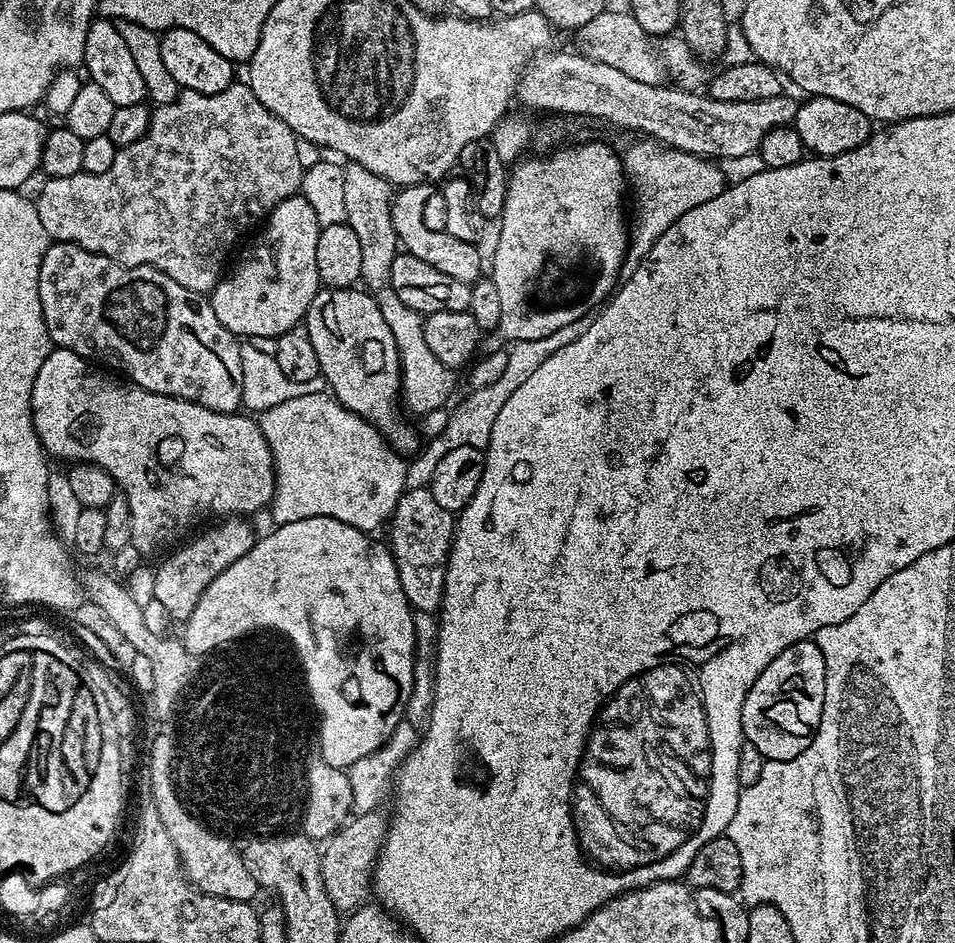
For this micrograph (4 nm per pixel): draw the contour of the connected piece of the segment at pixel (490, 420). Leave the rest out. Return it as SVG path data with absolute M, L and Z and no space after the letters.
M554 330L554 334L546 334L546 338L530 338L529 340L515 341L507 349L508 358L506 360L506 370L490 385L481 388L473 388L468 392L466 397L455 409L449 411L449 420L446 428L442 430L440 435L431 437L421 447L421 450L415 455L416 460L412 459L407 463L406 482L407 489L420 489L428 486L433 480L435 467L442 462L442 457L463 446L474 446L481 450L487 449L490 442L490 430L494 430L494 418L498 418L499 411L502 406L510 398L510 394L514 394L514 390L518 390L518 386L522 386L522 382L526 382L526 378L530 378L530 374L534 374L534 370L538 370L538 366L542 366L542 362L546 362L546 358L550 355L550 346L557 342L563 341L564 330Z

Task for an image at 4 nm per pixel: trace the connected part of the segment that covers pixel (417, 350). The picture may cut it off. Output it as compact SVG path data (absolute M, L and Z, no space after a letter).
M391 286L381 288L375 297L377 306L381 308L381 312L386 323L390 326L390 331L394 334L394 341L398 350L398 358L400 359L400 390L402 393L402 402L414 412L417 417L423 417L432 410L438 410L448 404L447 400L451 398L452 391L456 388L457 373L450 366L446 366L446 362L440 361L430 346L426 346L426 334L424 333L424 316L407 308L402 302L402 298L398 298L398 294L394 294Z

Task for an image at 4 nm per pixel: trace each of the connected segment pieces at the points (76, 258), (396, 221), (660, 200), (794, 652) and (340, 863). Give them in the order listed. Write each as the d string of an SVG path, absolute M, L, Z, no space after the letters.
M63 242L49 243L46 254L42 258L42 266L38 274L38 294L42 302L42 314L46 322L48 339L55 347L74 350L80 356L87 356L93 362L99 362L109 369L121 368L127 379L135 387L145 388L151 392L157 392L163 396L177 396L180 400L188 400L192 404L200 404L215 412L235 413L241 407L242 398L242 354L240 353L241 341L232 335L222 322L218 322L218 314L214 314L211 303L199 292L188 292L174 278L162 274L162 270L152 268L150 265L138 266L137 268L125 268L109 256L102 256L98 252L91 252L77 244L66 244Z
M409 184L401 187L392 197L392 218L393 229L397 234L399 243L414 258L422 258L422 262L430 262L434 270L442 270L442 274L447 274L449 278L458 278L458 282L466 282L473 285L481 279L483 270L486 268L486 260L480 257L479 247L470 242L462 242L454 238L454 234L445 232L439 227L431 228L424 221L424 211L428 208L428 199L432 196L433 185Z
M640 138L637 144L629 146L622 152L624 171L627 179L640 195L640 217L636 220L636 228L631 229L628 252L624 262L620 265L619 279L628 280L634 270L650 254L654 242L686 214L686 210L694 210L694 206L702 206L702 202L710 202L718 194L722 194L726 187L724 172L719 163L703 156L695 156L677 148L667 147L651 138Z
M815 639L800 640L792 644L750 686L746 702L742 706L742 730L745 741L753 743L765 761L789 760L806 746L810 746L822 718L822 706L826 698L826 662Z
M379 811L355 815L329 837L321 851L321 872L329 900L339 913L355 911L370 892L370 881L387 832L387 819Z

